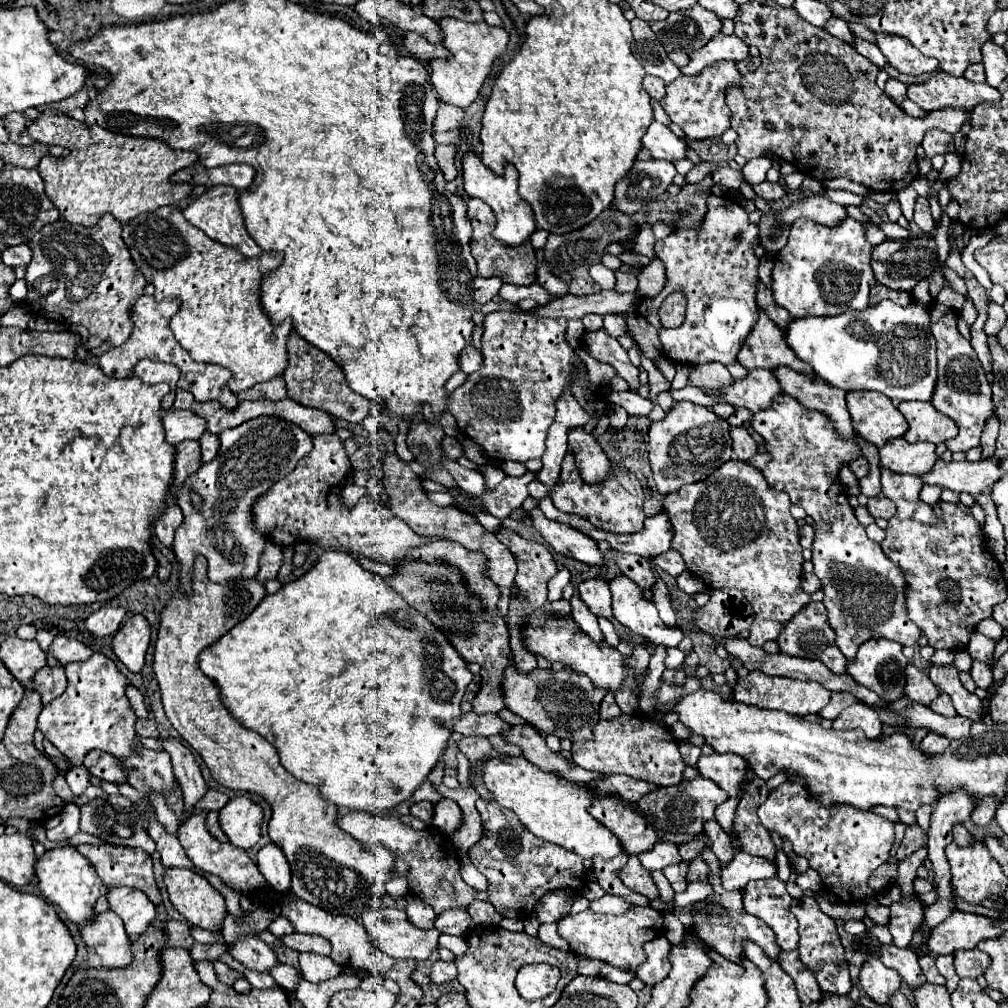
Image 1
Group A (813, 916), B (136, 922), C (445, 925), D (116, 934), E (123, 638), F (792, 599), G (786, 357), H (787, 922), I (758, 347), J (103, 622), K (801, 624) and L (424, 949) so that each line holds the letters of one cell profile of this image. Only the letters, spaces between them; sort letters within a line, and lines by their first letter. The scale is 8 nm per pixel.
A
B
C
D
E
F
G I
H
J
K
L

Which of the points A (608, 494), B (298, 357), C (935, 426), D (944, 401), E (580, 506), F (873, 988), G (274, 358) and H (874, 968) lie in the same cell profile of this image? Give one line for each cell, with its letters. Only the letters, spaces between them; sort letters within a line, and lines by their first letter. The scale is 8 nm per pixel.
A E
B
C
D
F H
G

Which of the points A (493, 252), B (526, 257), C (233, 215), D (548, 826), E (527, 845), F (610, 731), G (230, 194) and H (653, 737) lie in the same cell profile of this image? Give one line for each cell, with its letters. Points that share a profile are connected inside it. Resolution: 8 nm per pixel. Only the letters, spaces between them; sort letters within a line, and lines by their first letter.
A B
C G
D
E
F H

